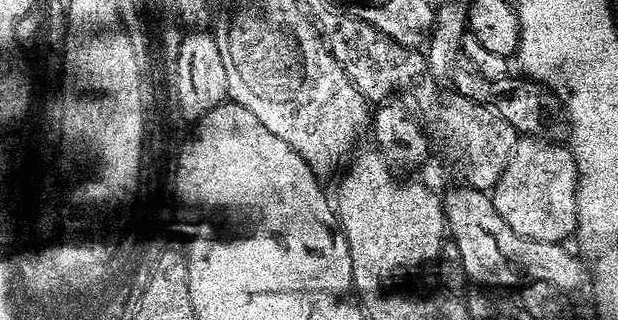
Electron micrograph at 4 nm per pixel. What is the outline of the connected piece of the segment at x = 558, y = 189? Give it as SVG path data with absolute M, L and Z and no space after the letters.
M522 137L492 192L494 208L520 237L561 243L578 230L578 166L569 146L541 137Z

